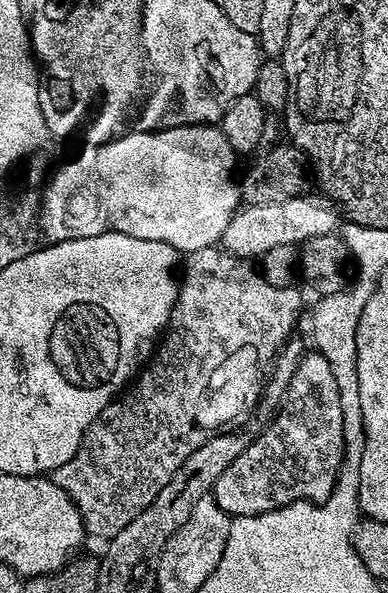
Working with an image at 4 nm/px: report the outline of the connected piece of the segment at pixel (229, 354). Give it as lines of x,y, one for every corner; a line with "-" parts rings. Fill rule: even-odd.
219,246
189,251
185,259
188,260
185,263
183,260
182,263
182,278
179,280
180,292
174,301
174,309
168,318
168,326
151,356
150,365
145,366
135,376
134,382
131,384
132,392
130,392
131,387
127,392
128,399
117,397
108,403
106,409
102,409
100,416
88,426
84,440
80,442
78,453
74,453
74,457
70,457
70,461
66,461
66,465
51,472
50,477
54,481
54,485
62,488
70,497
70,501
74,501
84,522
84,530
91,538
93,535
96,539
107,541
113,539
118,533
122,533
122,529
126,529
126,525
130,525
130,521
134,521
134,517
138,517
138,513
142,513
142,509
146,509
146,505
150,505
150,501
154,501
154,497
158,497
158,493
162,493
162,485
166,485
166,481
170,481
170,477
174,477
174,473
182,465
182,461
186,461
186,457
190,457
190,453
194,449
201,447
221,429
228,429
233,425
244,425
248,415
250,419
260,401
266,382
266,372
269,370
272,360
276,358
281,347
295,332
292,330
295,329
296,318
300,315
300,295
296,292
295,286
275,287
270,285
254,266
253,260
234,257

